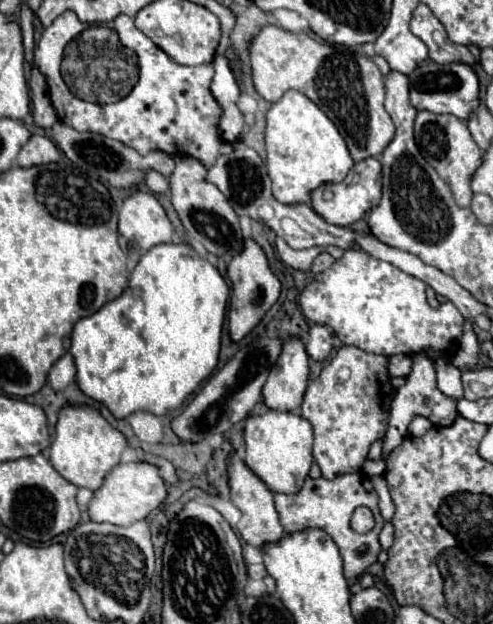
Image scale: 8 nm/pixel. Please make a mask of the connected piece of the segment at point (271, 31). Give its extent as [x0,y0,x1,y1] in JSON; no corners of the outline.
[251,25,395,161]

